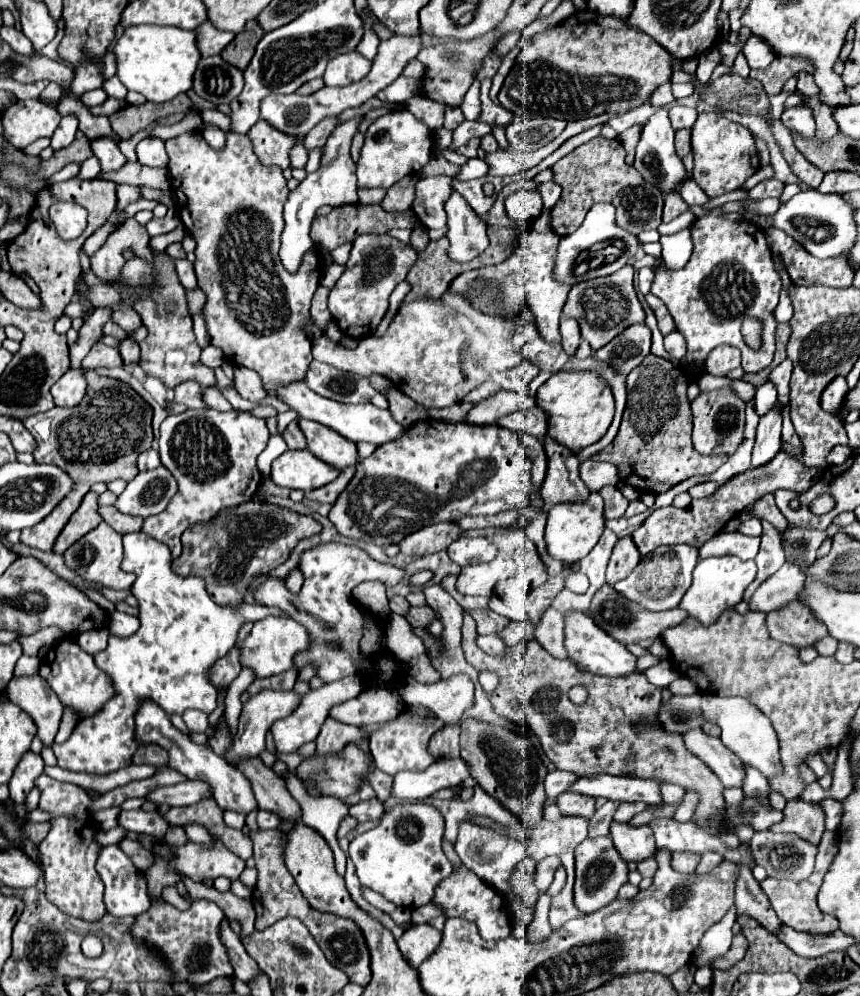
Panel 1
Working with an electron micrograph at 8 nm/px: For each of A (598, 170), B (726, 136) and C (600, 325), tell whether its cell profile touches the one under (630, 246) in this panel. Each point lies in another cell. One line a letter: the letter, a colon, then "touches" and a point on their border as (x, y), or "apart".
A: touches (614, 219)
B: apart
C: touches (600, 276)

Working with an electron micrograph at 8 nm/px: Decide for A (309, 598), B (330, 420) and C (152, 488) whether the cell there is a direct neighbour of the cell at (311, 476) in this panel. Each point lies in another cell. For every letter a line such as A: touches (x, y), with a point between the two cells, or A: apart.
A: apart
B: apart
C: apart

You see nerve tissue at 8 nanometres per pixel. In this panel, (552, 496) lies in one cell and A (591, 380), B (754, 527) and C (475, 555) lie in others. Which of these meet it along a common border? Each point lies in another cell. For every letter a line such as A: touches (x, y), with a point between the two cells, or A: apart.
A: touches (561, 444)
B: apart
C: apart

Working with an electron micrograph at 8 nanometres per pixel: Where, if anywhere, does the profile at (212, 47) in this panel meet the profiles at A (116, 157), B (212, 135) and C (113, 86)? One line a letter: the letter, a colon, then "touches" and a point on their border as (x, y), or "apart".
A: apart
B: apart
C: apart

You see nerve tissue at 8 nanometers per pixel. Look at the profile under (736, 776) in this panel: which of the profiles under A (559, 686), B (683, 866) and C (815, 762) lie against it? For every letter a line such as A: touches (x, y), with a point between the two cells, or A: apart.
A: touches (703, 762)
B: apart
C: apart

